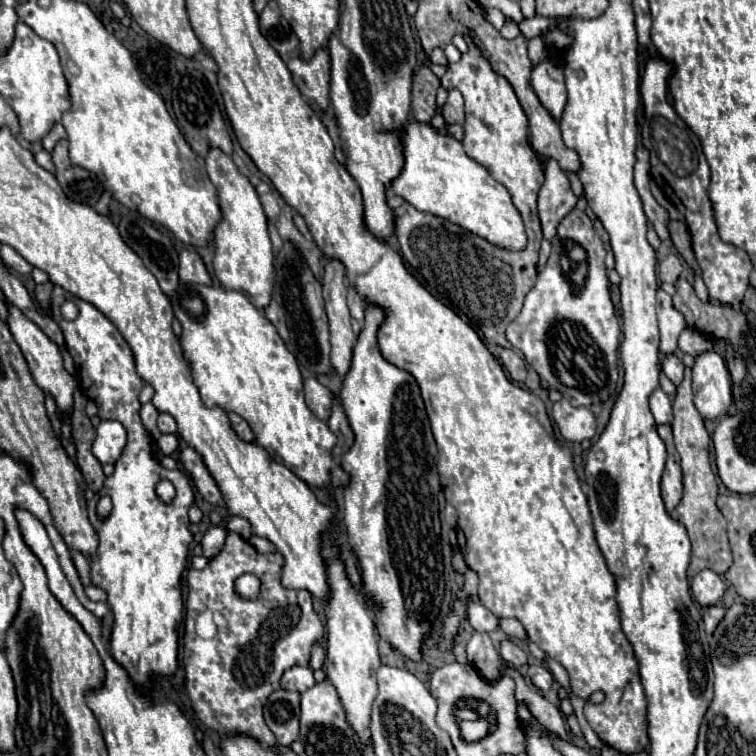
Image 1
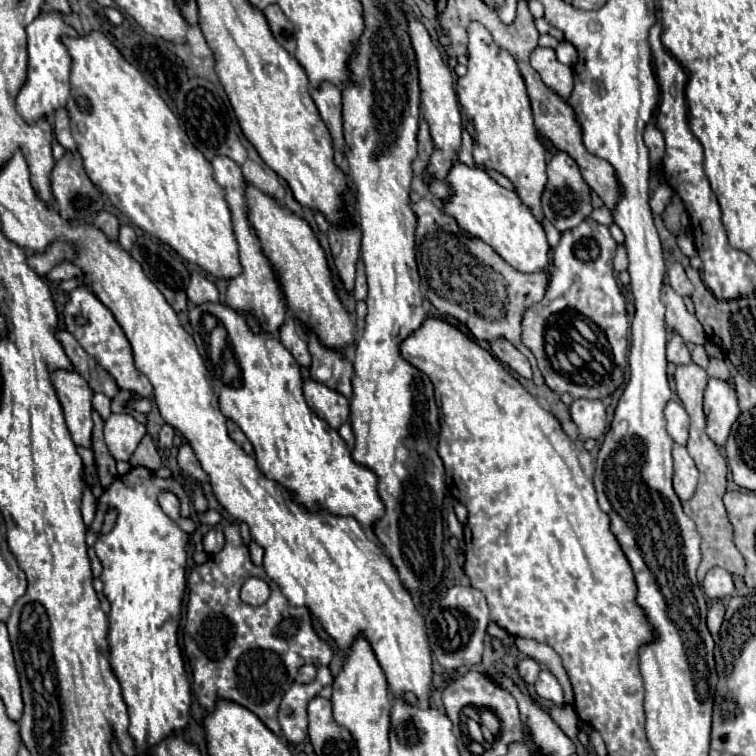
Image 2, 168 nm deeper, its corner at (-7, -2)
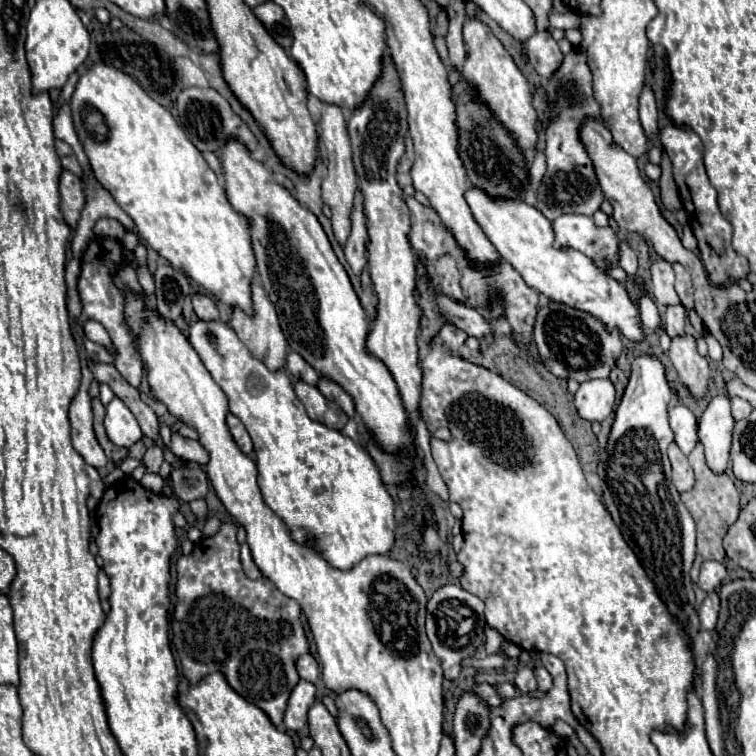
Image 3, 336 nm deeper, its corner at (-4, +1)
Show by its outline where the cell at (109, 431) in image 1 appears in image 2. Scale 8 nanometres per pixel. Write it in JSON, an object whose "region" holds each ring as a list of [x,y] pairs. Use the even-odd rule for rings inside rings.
{"region":[[[126,412],[110,414],[110,418],[104,424],[106,446],[116,460],[128,460],[144,434],[144,424]]]}

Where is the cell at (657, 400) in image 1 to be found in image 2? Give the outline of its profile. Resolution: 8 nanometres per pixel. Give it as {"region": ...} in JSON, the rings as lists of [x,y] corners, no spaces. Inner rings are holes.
{"region":[[[668,402],[664,414],[666,414],[668,434],[674,438],[674,442],[684,446],[688,442],[688,430],[690,430],[690,418],[688,418],[684,406],[676,404],[676,402]]]}

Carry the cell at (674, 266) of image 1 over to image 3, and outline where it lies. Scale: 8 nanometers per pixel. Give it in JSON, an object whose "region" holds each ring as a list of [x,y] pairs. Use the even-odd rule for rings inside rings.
{"region":[[[675,263],[673,271],[675,271],[675,291],[681,299],[681,305],[693,307],[693,285],[691,285],[691,277],[689,277],[687,269],[683,265]]]}

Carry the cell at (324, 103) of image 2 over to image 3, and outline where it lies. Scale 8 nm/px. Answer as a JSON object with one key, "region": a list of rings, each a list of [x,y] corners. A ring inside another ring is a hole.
{"region":[[[323,103],[319,131],[321,131],[321,141],[325,147],[327,159],[329,159],[329,165],[327,165],[329,173],[321,185],[323,201],[331,207],[331,225],[333,225],[335,239],[339,241],[341,247],[345,247],[345,243],[349,239],[349,211],[353,211],[353,199],[355,199],[355,191],[357,191],[357,175],[353,169],[353,161],[351,161],[351,143],[349,143],[349,135],[347,135],[347,127],[345,127],[345,115],[337,105]]]}

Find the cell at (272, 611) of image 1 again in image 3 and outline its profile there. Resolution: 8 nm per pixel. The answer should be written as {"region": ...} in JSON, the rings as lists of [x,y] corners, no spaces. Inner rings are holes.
{"region":[[[223,523],[215,537],[203,537],[195,543],[189,557],[181,555],[177,561],[177,607],[173,613],[173,643],[177,647],[183,675],[191,685],[197,685],[203,677],[219,671],[225,675],[231,689],[243,699],[257,705],[275,727],[281,727],[287,699],[299,681],[295,663],[303,653],[309,653],[309,641],[301,623],[301,609],[297,601],[285,597],[269,579],[261,577],[251,581],[245,577],[239,559],[237,523]]]}

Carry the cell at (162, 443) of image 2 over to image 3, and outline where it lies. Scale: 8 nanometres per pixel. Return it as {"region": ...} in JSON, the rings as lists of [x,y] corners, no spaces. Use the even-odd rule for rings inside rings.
{"region":[[[157,443],[151,445],[151,447],[147,449],[147,453],[145,453],[143,463],[145,463],[147,471],[151,471],[151,473],[159,473],[159,467],[161,467],[161,463],[163,463],[163,449],[161,449]]]}

